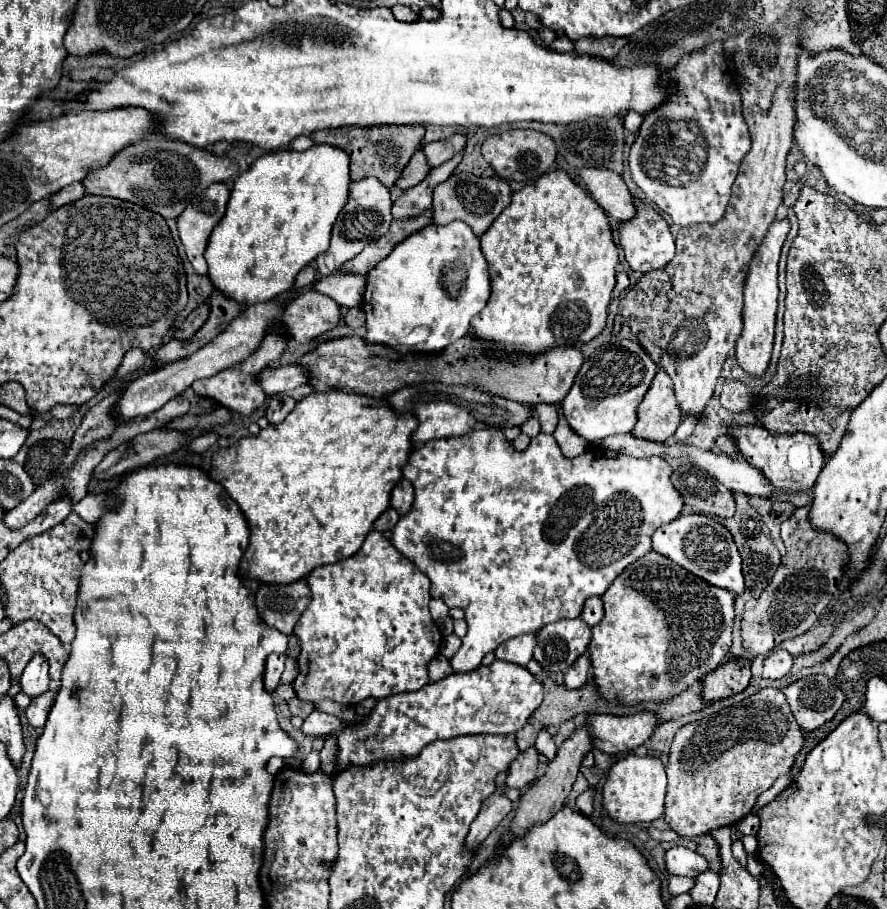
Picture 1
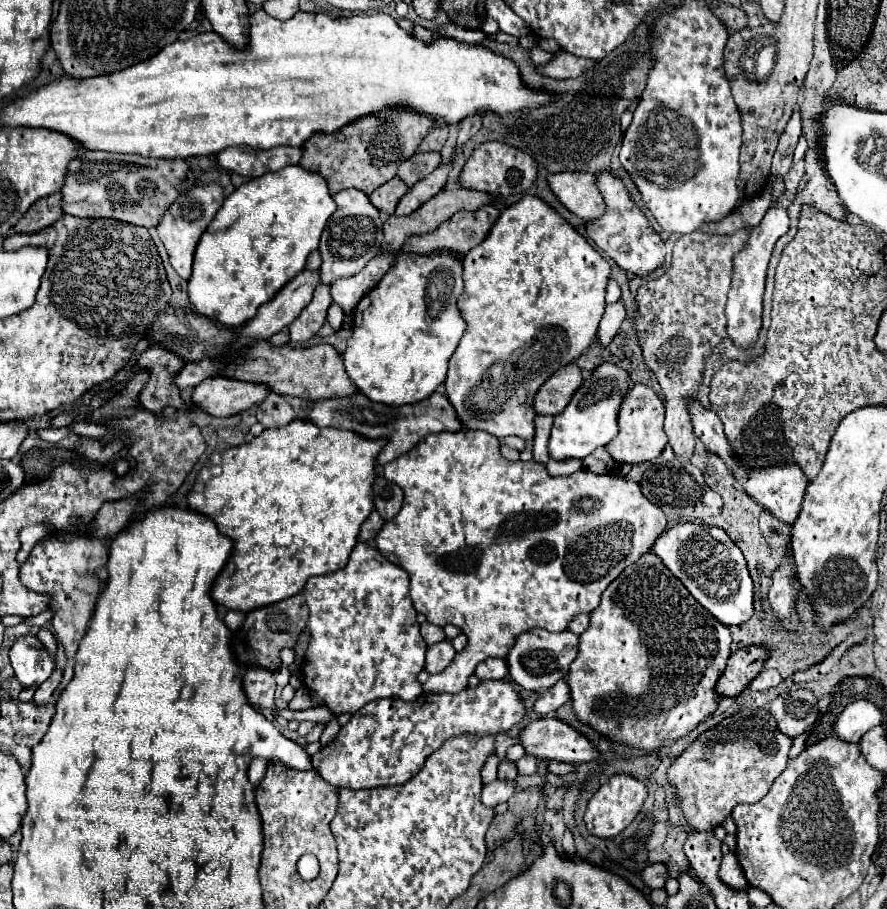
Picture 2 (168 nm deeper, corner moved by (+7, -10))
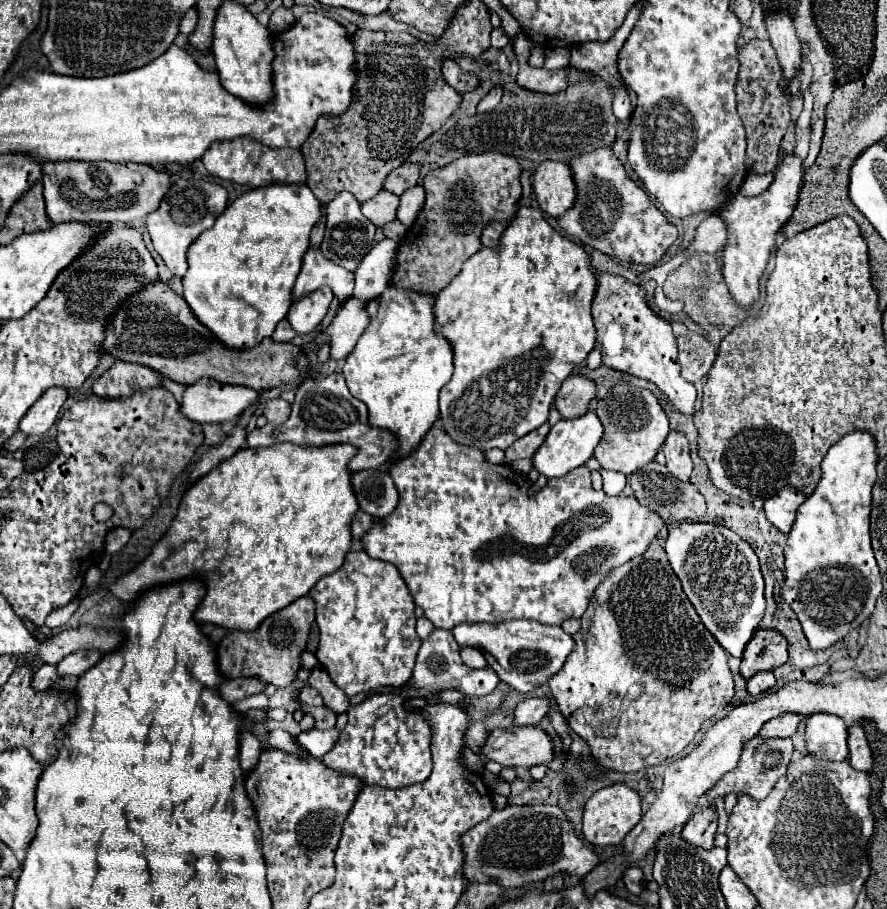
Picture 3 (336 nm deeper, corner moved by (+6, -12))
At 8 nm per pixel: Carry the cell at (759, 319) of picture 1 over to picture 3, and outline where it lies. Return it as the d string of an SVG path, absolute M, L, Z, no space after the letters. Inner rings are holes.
M786 155L782 163L776 167L774 183L756 197L732 197L718 215L728 223L728 243L724 247L724 281L732 291L732 299L740 303L740 307L750 309L760 297L760 275L766 269L770 253L776 243L776 235L782 225L790 219L796 201L798 201L798 187L802 179L802 161L796 155Z

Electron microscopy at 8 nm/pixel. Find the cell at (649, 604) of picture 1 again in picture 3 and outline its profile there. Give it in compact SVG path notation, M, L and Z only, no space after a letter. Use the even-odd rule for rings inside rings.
M658 539L652 541L650 549L644 555L640 555L640 557L636 557L636 559L632 559L632 561L620 565L620 567L616 567L604 579L604 583L600 583L600 587L594 591L594 597L592 597L592 603L588 605L588 611L582 615L582 629L578 633L574 633L572 637L576 641L576 647L568 655L564 667L548 681L548 687L552 689L552 695L554 695L560 711L562 711L562 715L568 719L572 731L578 733L582 739L588 741L588 745L590 745L592 755L596 757L596 761L602 767L610 769L610 771L622 771L622 773L642 771L646 767L658 765L658 763L662 763L666 759L672 759L684 747L688 747L688 743L700 731L702 723L708 721L710 717L714 717L718 711L722 711L732 701L732 697L734 697L734 681L732 681L732 673L728 669L730 655L720 647L720 643L716 643L716 637L704 627L704 623L698 617L696 609L686 599L686 595L682 591L682 585L680 585L680 579L672 571L670 563L666 559L666 551L658 543Z

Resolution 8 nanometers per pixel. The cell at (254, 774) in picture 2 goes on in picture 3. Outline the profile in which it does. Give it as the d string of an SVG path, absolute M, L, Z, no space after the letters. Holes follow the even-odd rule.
M244 733L240 739L240 767L246 775L248 771L252 771L252 767L256 767L256 759L260 759L260 751L262 751L260 741L254 735Z

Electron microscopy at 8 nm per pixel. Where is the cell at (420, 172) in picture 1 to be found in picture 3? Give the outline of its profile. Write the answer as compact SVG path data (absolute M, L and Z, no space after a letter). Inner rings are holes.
M382 189L380 195L368 199L368 203L362 203L364 217L372 219L376 227L392 223L396 219L396 209L398 209L398 197L386 189Z

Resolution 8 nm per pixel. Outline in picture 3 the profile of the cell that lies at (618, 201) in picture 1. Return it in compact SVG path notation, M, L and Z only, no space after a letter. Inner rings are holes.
M546 161L538 165L532 179L532 189L540 207L552 217L560 217L564 211L572 209L576 199L576 185L566 163Z

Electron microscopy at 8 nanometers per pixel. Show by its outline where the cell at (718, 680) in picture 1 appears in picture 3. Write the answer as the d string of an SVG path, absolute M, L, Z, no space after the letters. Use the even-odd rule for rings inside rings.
M758 629L742 655L740 675L744 679L750 679L760 671L772 671L784 665L786 659L786 639L774 629Z

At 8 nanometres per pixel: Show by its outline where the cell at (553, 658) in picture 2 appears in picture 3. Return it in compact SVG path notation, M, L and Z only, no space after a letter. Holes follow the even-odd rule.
M506 621L506 623L464 623L452 629L458 645L474 645L486 653L488 667L492 667L500 681L508 683L520 693L532 693L536 687L548 683L564 665L568 653L574 649L574 639L560 627L548 627L536 621Z

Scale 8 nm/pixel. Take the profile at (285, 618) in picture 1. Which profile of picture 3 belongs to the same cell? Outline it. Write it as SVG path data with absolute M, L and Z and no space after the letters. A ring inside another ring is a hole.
M306 595L266 617L254 631L230 631L230 635L226 635L216 649L218 669L222 677L258 677L278 689L290 685L296 677L296 671L300 669L300 653L306 647L312 621L314 601Z

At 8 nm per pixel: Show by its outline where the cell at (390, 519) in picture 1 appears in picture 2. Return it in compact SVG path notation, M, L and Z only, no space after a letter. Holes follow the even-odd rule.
M371 513L367 519L365 519L365 523L361 525L361 531L359 531L359 539L361 541L365 541L365 543L369 543L369 541L373 541L375 539L375 535L381 531L381 527L383 527L383 519L381 519L381 515L379 513Z

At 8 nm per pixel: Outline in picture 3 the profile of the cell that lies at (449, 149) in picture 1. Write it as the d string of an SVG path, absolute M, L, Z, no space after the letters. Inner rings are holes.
M404 163L402 167L388 175L388 179L384 181L384 189L392 191L394 195L402 195L406 189L418 185L420 167L422 167L420 163Z

